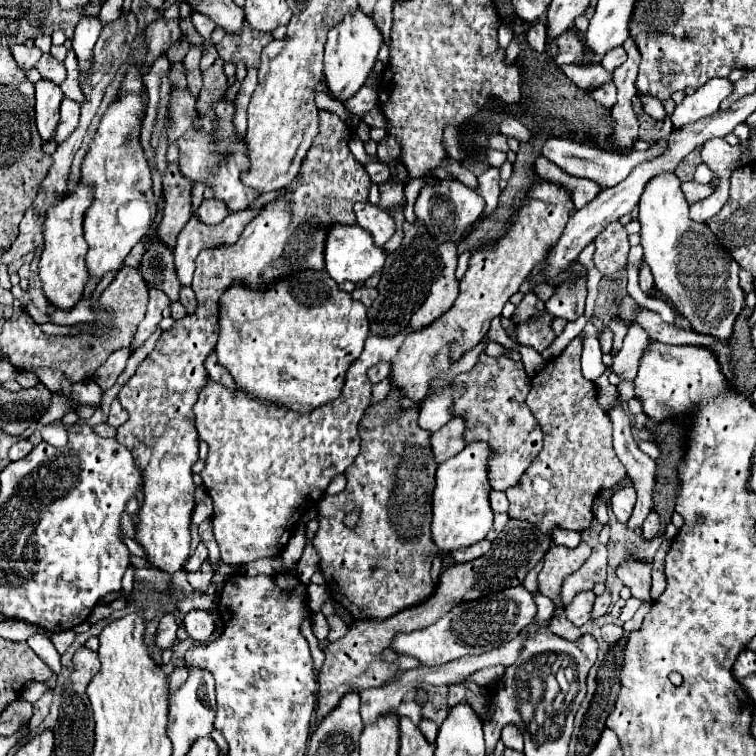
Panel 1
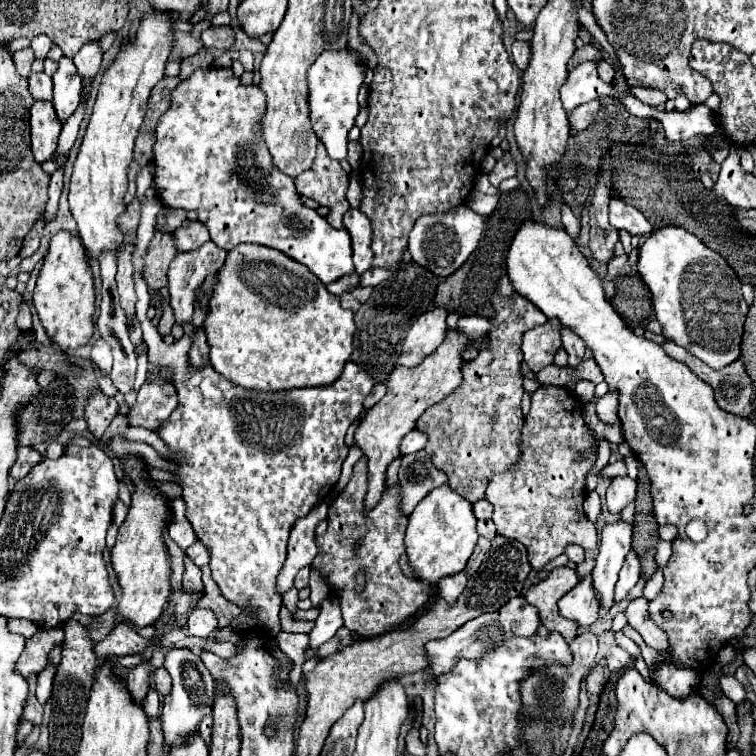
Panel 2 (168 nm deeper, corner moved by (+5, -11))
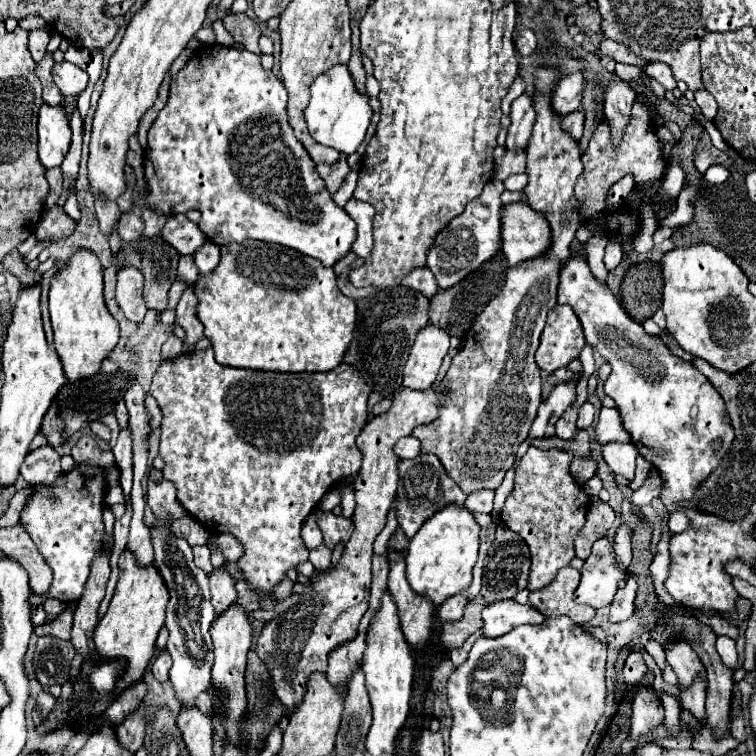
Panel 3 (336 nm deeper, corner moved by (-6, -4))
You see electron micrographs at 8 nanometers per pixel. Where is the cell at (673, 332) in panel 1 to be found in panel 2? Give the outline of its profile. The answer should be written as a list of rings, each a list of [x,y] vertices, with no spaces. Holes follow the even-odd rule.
[[[667,340],[663,344],[663,350],[677,362],[683,362],[691,372],[695,372],[695,376],[699,376],[703,382],[711,384],[711,388],[715,390],[715,400],[719,404],[721,410],[729,412],[729,414],[735,414],[735,416],[741,416],[741,418],[747,418],[747,420],[753,420],[753,414],[755,414],[755,408],[753,408],[753,398],[755,398],[755,384],[753,380],[749,378],[747,370],[745,370],[745,364],[743,360],[735,360],[733,364],[725,366],[723,370],[711,370],[707,364],[703,364],[701,360],[697,360],[695,356],[691,356],[689,352],[681,350],[677,344],[673,344],[671,340]]]

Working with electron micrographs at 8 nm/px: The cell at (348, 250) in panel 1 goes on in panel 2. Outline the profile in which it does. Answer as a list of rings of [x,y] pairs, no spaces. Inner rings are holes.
[[[233,68],[195,70],[187,80],[181,80],[171,92],[169,110],[155,126],[155,194],[163,206],[195,210],[197,220],[207,226],[211,240],[219,248],[231,250],[243,242],[269,246],[307,266],[321,282],[335,282],[337,278],[353,272],[349,232],[345,232],[345,228],[333,228],[327,218],[307,208],[301,202],[301,194],[297,192],[293,178],[273,164],[269,148],[261,136],[265,110],[267,96],[261,88],[257,84],[243,86],[233,74]]]

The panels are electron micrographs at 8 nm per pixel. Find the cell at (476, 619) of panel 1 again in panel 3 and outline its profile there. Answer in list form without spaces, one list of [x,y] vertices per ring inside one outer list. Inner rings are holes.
[[[508,599],[508,601],[496,601],[496,603],[488,605],[482,611],[482,619],[484,619],[482,635],[500,637],[524,623],[538,625],[540,621],[544,621],[544,615],[540,611],[536,611],[536,607],[532,607],[530,603],[520,605],[514,599]]]

